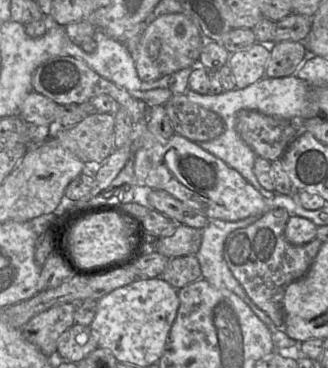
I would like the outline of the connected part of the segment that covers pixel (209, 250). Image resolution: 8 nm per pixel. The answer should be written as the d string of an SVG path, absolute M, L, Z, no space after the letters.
M261 215L249 216L245 219L233 222L224 221L220 219L209 220L207 226L201 230L202 231L201 245L195 256L197 257L198 262L200 264L203 279L205 279L211 285L217 288L224 288L236 294L250 307L250 309L255 313L255 315L270 329L270 331L272 332L272 340L274 343L275 350L297 345L299 346L299 343L301 342L297 342L294 339L290 338L282 328L276 328L276 326L269 318L269 316L253 303L253 301L246 294L243 287L240 285L240 283L237 281L237 279L234 277L234 275L228 268L223 257L223 248L226 237L232 231L239 228L247 227L248 225L256 222L260 217Z

